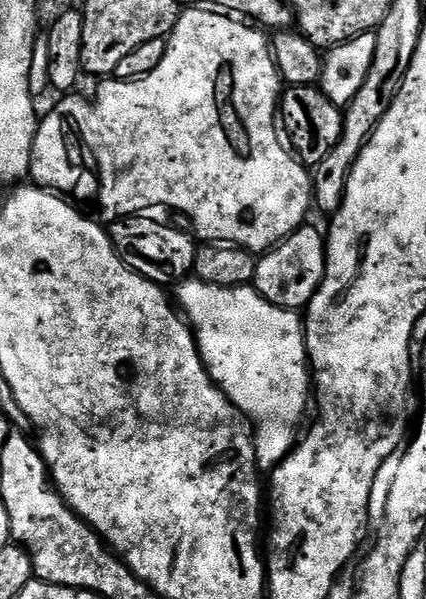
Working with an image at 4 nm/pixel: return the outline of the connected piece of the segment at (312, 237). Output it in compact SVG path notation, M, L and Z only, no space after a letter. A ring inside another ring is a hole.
M311 225L297 227L287 239L277 243L255 262L254 282L259 295L269 303L289 311L301 312L312 301L324 277L326 268L326 241L323 232Z

